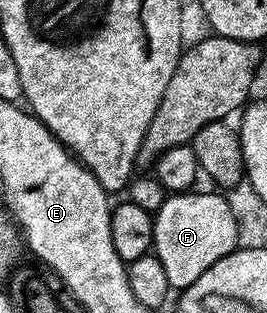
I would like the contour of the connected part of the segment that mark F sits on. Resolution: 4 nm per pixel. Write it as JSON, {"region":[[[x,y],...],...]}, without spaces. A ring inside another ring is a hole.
{"region":[[[173,193],[169,200],[152,216],[152,250],[167,273],[170,288],[189,287],[215,261],[238,250],[237,226],[229,208],[229,200],[221,195],[193,195],[194,193]]]}

